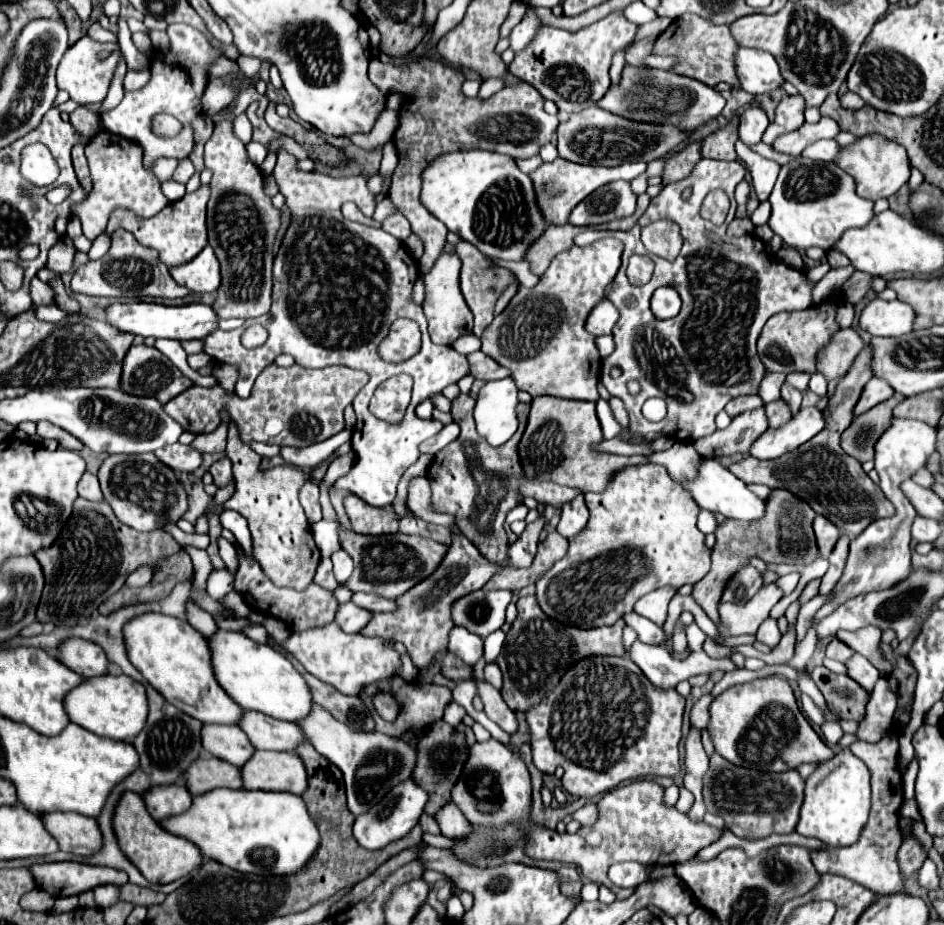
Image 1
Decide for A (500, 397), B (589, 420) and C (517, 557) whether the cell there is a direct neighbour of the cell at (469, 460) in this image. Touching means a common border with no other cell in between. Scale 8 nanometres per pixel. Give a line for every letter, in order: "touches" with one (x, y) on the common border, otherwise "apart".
A: touches (484, 437)
B: touches (531, 477)
C: touches (507, 554)

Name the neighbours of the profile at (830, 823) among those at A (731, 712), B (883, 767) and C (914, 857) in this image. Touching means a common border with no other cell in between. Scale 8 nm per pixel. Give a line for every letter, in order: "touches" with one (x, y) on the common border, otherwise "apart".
A: touches (826, 760)
B: touches (870, 801)
C: apart

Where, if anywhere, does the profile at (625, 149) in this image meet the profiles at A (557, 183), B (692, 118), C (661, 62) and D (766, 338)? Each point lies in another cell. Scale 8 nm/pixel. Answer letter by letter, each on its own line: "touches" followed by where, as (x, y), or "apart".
A: touches (600, 165)
B: touches (642, 121)
C: apart
D: apart

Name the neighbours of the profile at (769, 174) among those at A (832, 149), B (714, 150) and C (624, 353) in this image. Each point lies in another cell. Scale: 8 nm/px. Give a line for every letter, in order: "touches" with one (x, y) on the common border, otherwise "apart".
A: apart
B: touches (734, 149)
C: touches (743, 163)

